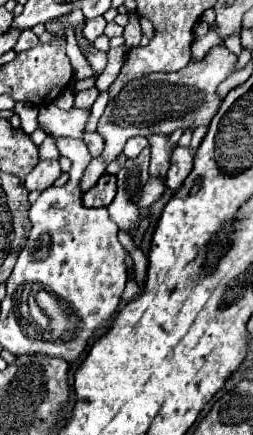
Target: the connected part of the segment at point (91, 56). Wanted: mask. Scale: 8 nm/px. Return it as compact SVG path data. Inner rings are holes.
M91 44L91 46L89 46L89 52L87 52L87 62L89 62L91 68L93 68L93 78L97 78L97 76L105 70L105 66L107 66L107 54L95 50L93 44Z

